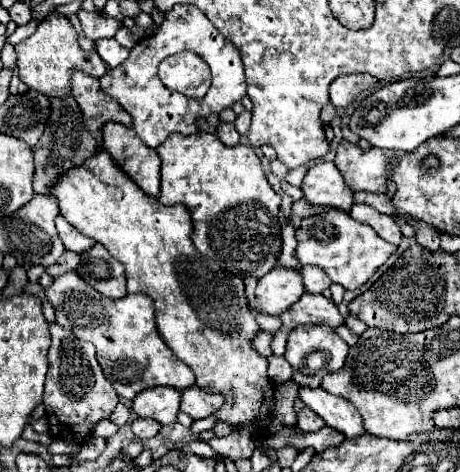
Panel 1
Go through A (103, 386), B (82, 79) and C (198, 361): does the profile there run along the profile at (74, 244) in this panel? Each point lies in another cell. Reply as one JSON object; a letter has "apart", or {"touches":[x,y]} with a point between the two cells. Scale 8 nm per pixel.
{"A":"apart","B":"apart","C":{"touches":[77,228]}}

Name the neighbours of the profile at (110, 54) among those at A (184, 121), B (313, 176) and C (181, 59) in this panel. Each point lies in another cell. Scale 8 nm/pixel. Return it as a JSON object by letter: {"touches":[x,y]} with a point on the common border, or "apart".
{"A":{"touches":[123,61]},"B":"apart","C":"apart"}

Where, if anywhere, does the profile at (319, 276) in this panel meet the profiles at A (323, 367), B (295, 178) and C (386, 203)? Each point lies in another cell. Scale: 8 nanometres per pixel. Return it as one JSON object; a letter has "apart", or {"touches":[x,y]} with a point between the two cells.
{"A":"apart","B":"apart","C":"apart"}

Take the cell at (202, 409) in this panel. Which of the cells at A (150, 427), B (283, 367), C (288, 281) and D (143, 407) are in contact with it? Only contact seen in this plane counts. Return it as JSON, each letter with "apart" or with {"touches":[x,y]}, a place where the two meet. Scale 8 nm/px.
{"A":"apart","B":"apart","C":"apart","D":{"touches":[180,401]}}

